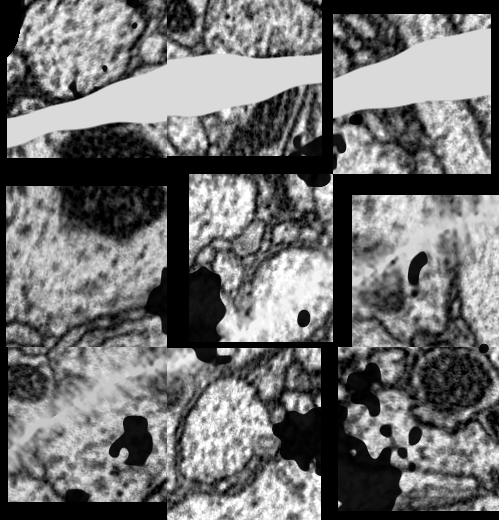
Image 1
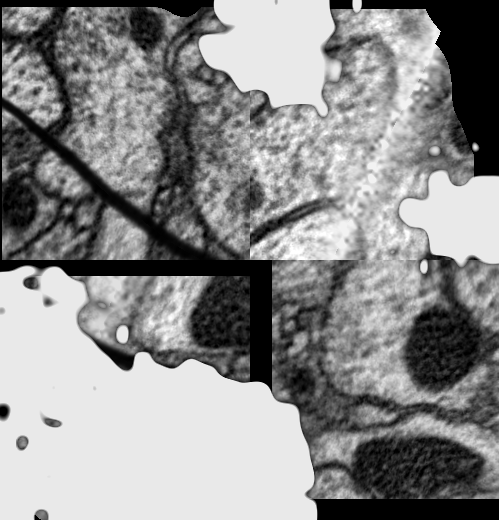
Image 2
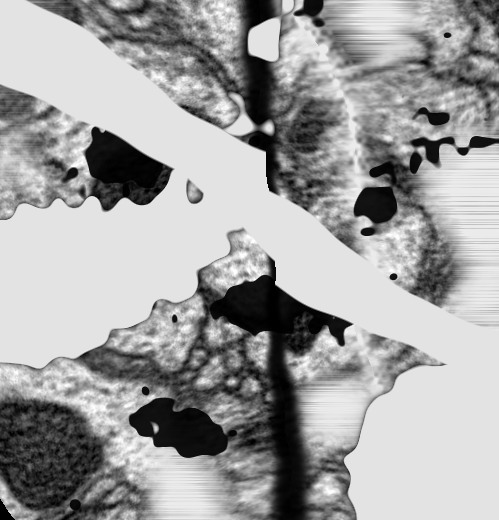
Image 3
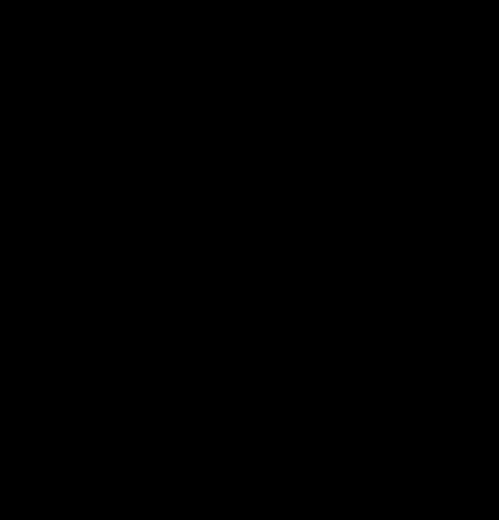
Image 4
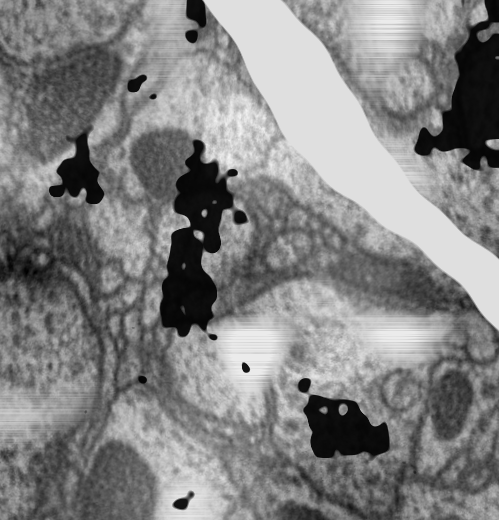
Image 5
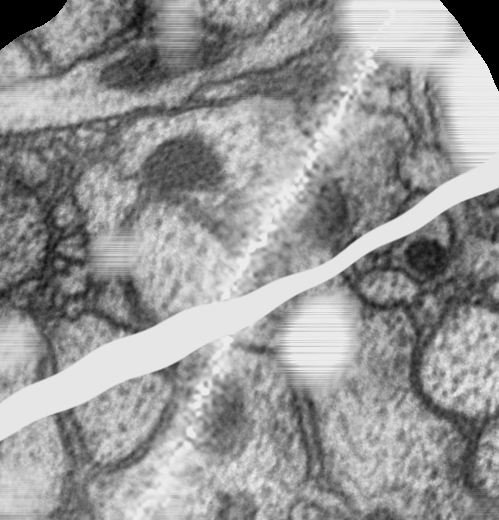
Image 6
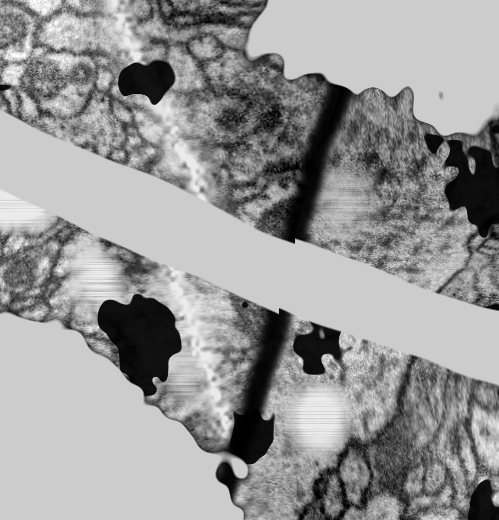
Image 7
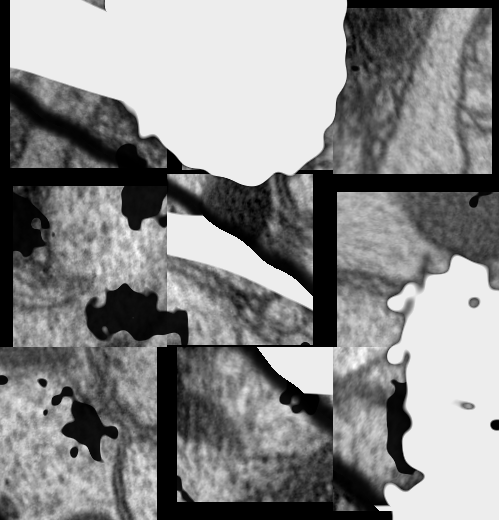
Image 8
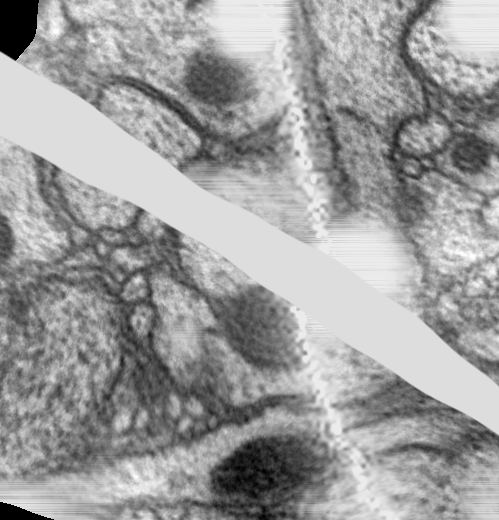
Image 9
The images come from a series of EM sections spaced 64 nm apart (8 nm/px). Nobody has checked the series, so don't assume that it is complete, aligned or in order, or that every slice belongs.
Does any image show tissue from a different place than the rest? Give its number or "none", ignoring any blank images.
7

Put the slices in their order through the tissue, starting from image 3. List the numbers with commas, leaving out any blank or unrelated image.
3, 1, 8, 6, 9, 2, 5

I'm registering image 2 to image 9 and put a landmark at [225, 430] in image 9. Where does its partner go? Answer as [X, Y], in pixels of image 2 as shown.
[472, 428]

